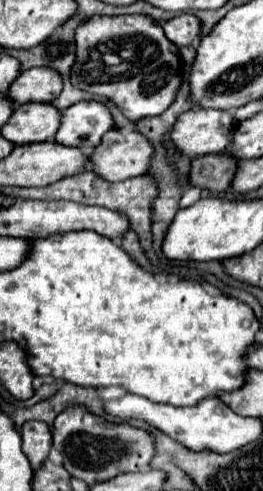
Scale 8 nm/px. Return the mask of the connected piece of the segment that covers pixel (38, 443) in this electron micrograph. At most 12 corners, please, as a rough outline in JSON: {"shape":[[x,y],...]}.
{"shape":[[45,422],[21,428],[23,452],[33,470],[49,456],[51,432]]}

